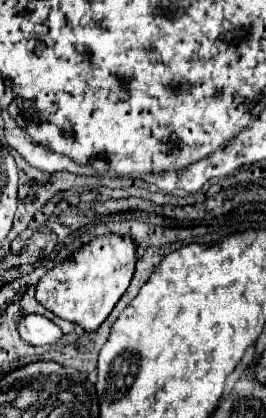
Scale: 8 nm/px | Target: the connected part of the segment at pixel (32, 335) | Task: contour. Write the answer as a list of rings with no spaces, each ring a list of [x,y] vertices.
[[[39,314],[23,316],[19,322],[19,334],[31,346],[53,346],[63,338],[61,328]]]

